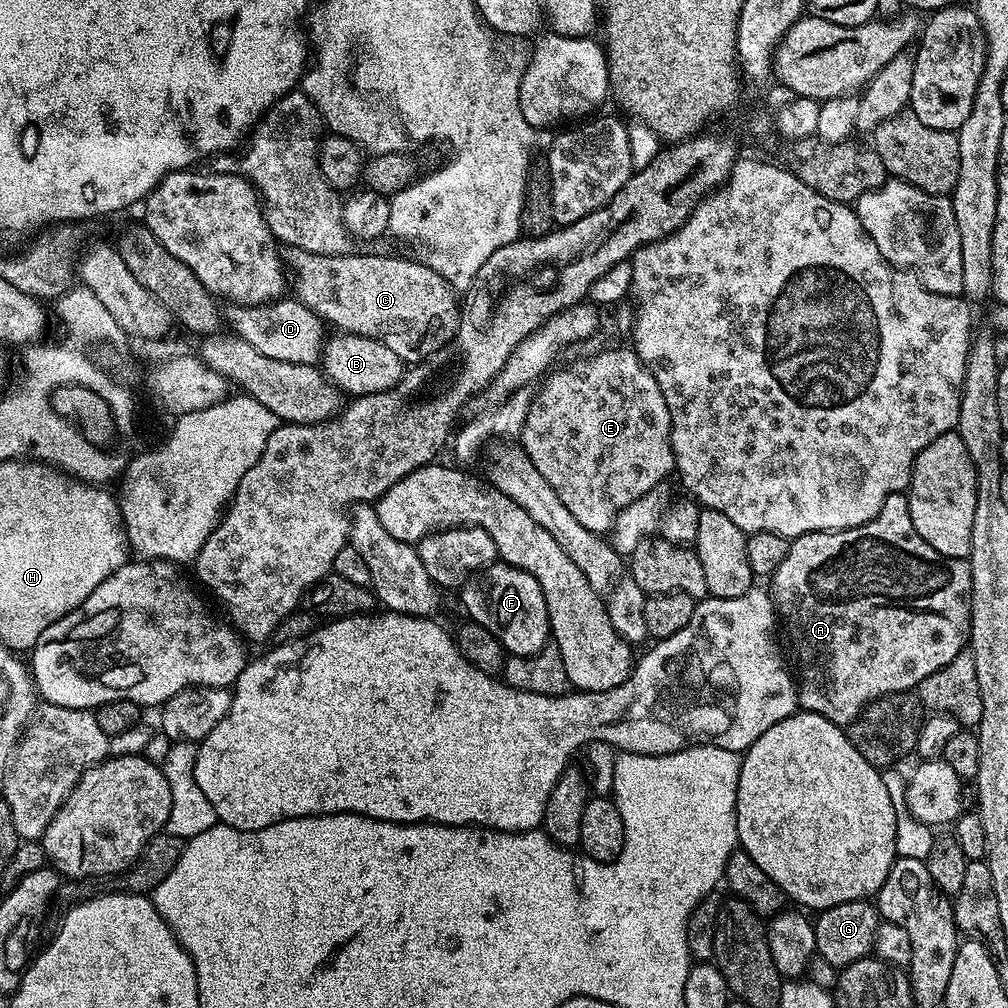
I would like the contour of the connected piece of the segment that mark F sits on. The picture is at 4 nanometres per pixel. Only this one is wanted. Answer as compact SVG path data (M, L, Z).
M503 562L491 564L472 577L458 596L468 611L467 619L481 624L503 646L505 653L514 656L533 656L546 647L550 640L546 598L542 586L530 575Z

